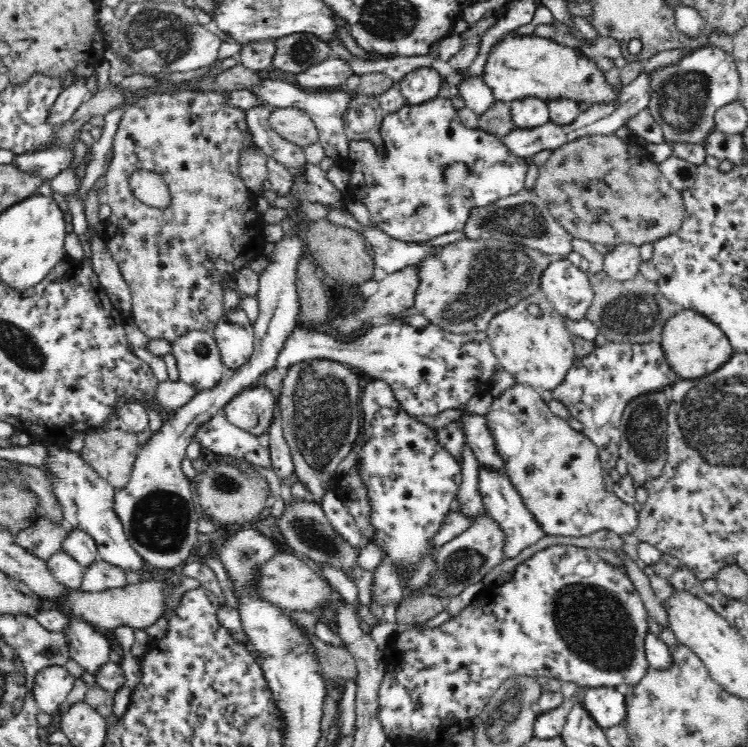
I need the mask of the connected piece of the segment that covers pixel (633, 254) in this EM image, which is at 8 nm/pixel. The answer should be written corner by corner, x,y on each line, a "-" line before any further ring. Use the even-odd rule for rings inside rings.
630,243
617,244
612,252
607,251
603,271
617,281
629,281
639,272
642,262
640,247

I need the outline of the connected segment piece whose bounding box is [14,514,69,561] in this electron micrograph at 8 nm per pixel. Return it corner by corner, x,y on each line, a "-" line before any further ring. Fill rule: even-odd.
46,516
38,517
35,523
18,532
14,541
16,545
47,561
52,554
62,551
62,540
68,536
69,526
52,523

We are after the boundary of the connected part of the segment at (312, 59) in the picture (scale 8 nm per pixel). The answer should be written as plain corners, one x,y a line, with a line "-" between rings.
297,32
281,36
275,41
275,53
272,66
295,75
320,64
332,56
333,50
328,43
308,32

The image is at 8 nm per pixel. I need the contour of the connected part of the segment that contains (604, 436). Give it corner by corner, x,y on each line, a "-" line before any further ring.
608,341
604,346
595,346
588,356
576,357
565,382
553,391
552,397
562,402
571,416
582,422
582,432
598,448
601,468
609,472
616,468
619,459
619,426
626,405
642,394
662,392
676,379
677,375
668,365
661,344

